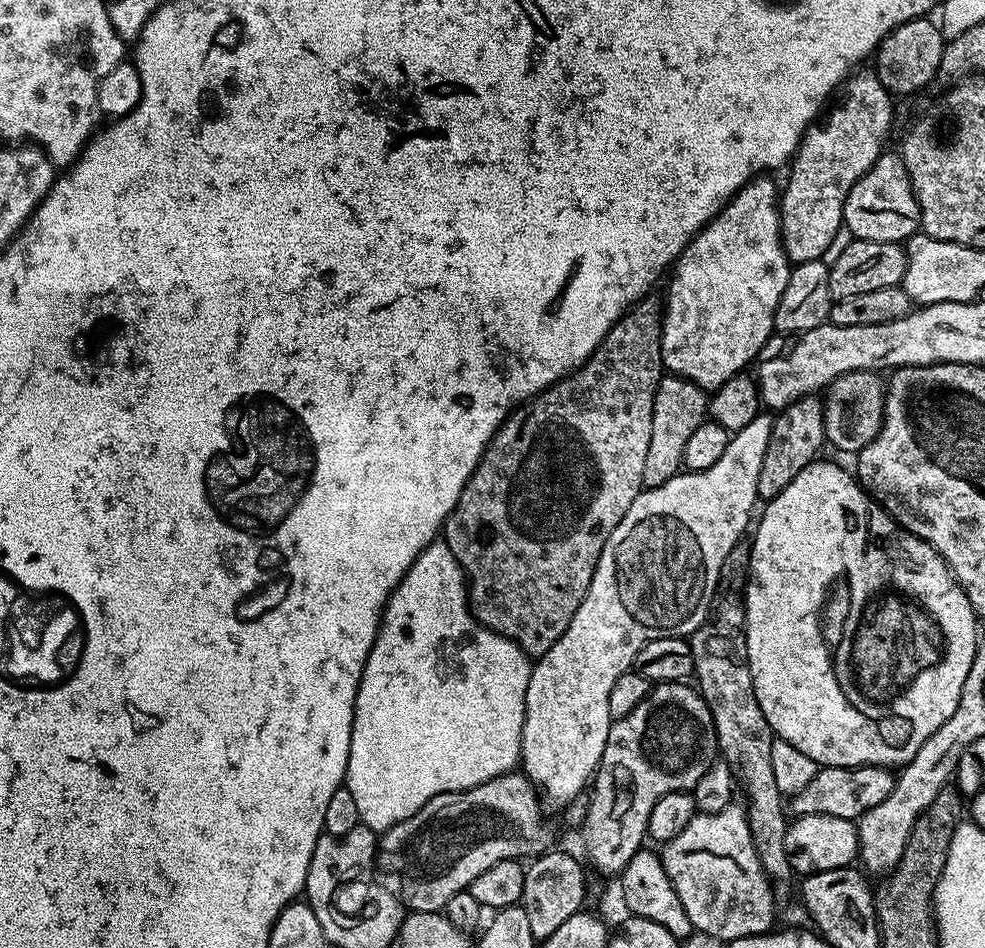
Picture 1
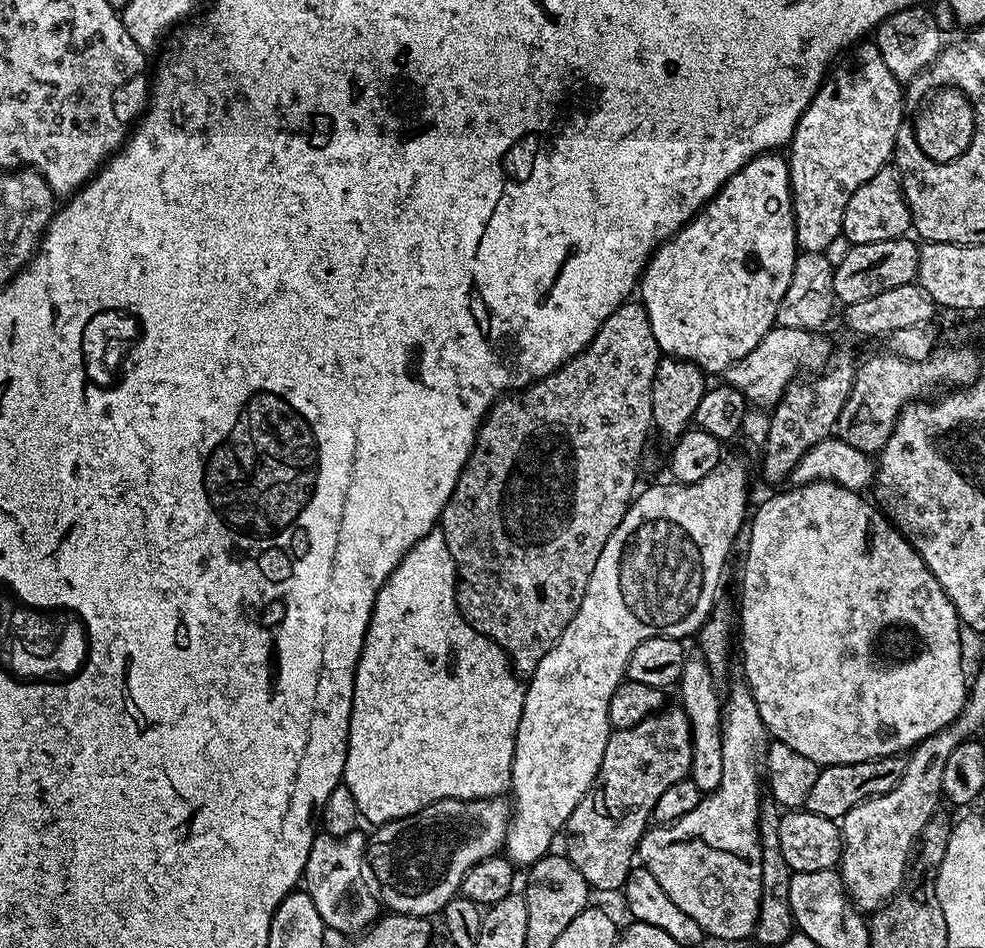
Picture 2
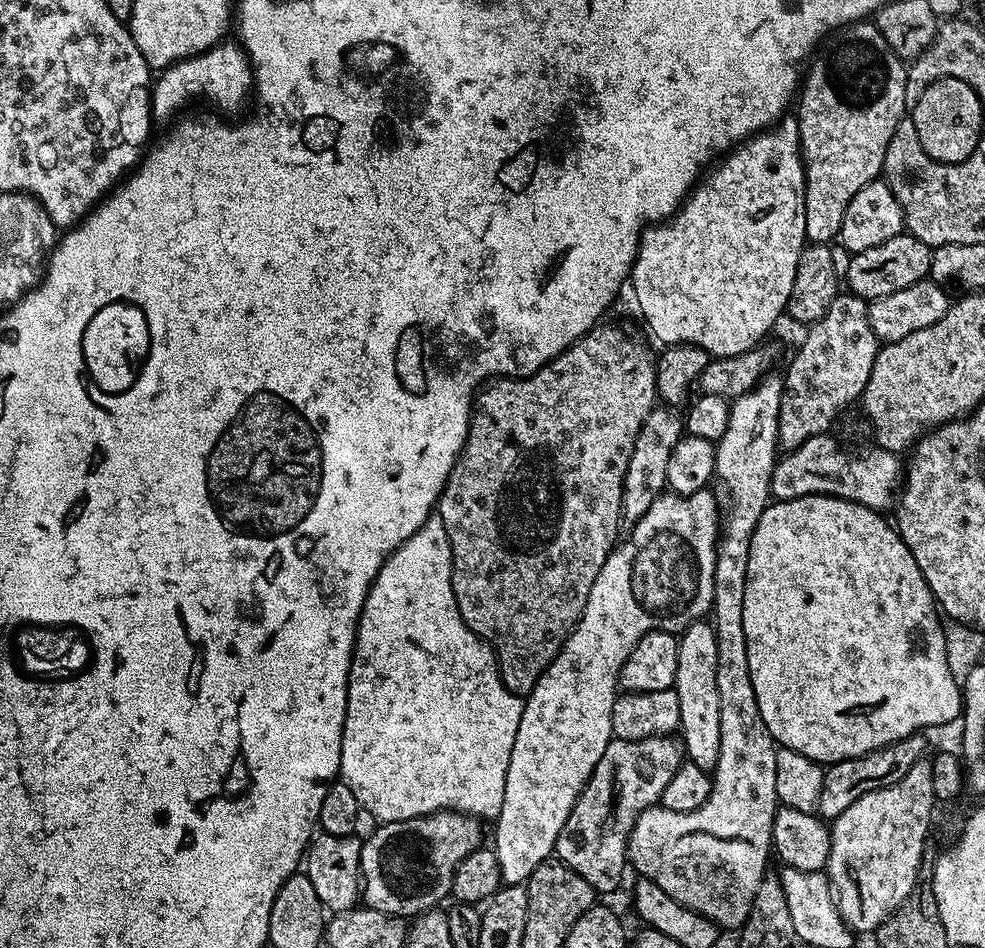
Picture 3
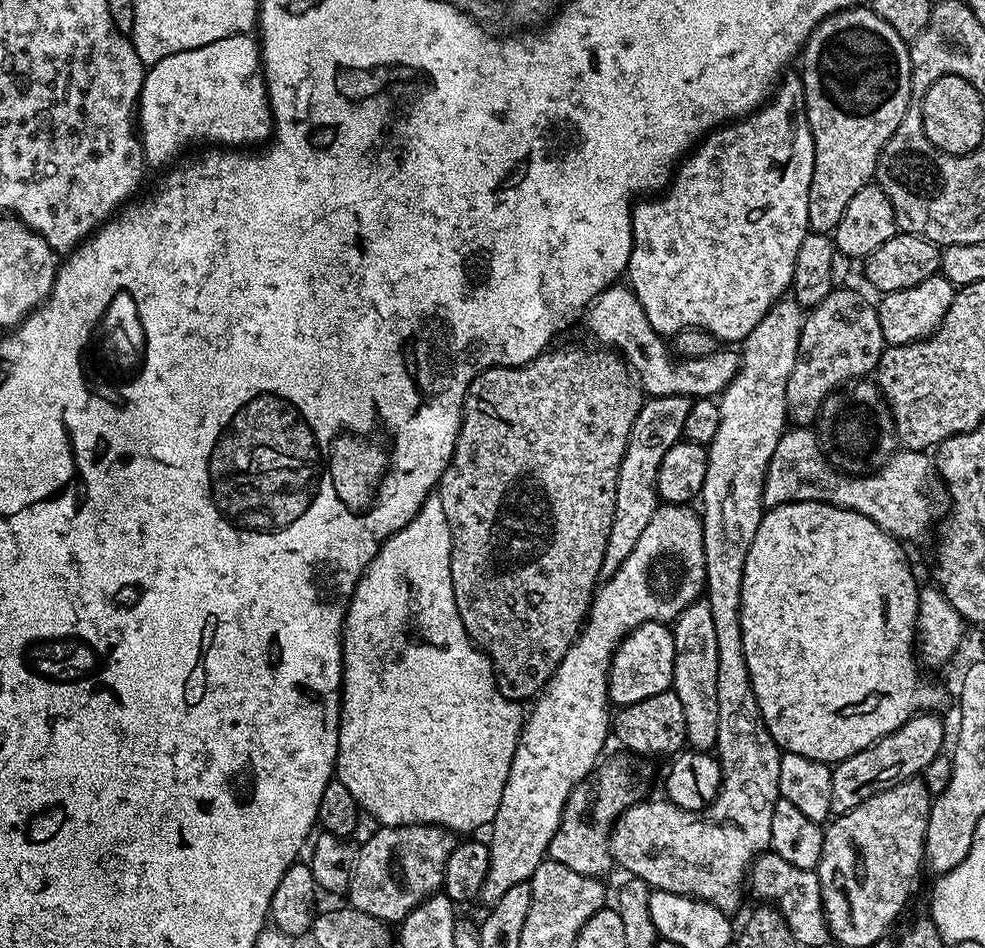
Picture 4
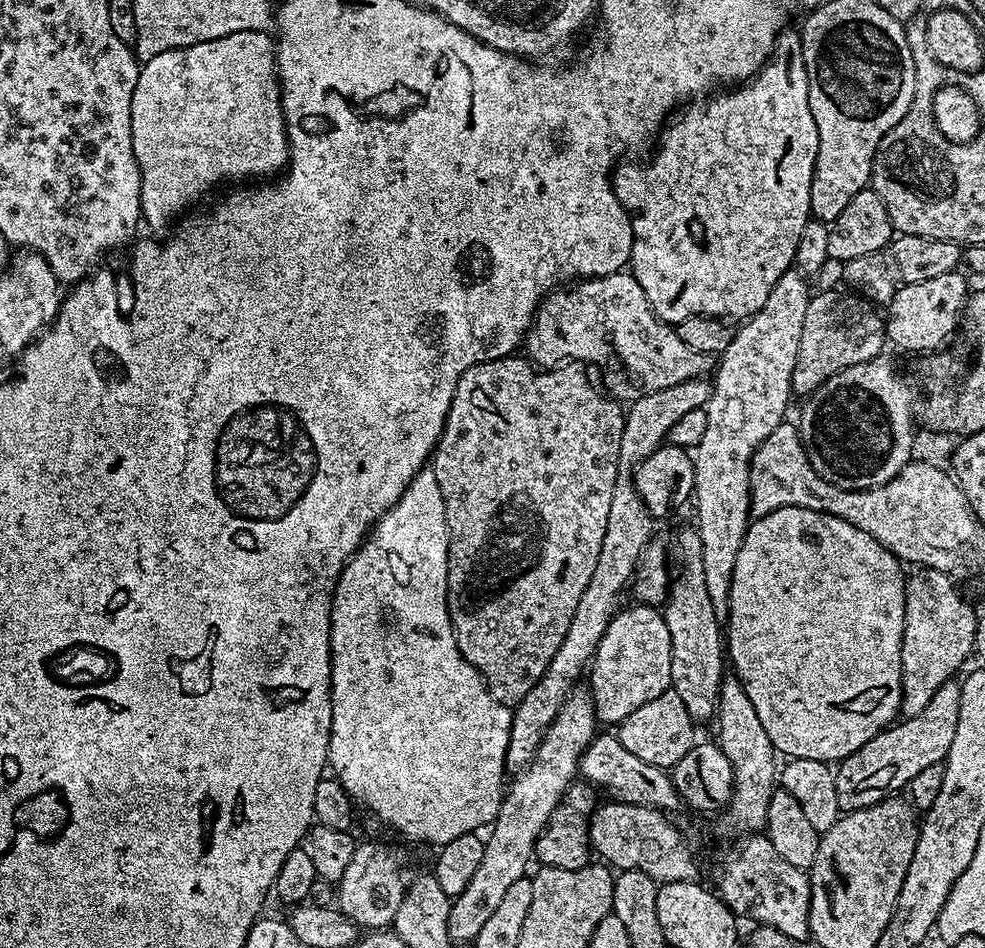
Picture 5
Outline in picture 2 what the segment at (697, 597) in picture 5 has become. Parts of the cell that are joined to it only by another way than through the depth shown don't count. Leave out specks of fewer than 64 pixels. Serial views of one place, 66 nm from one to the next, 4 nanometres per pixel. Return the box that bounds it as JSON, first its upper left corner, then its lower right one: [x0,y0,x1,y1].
[678,654,722,794]

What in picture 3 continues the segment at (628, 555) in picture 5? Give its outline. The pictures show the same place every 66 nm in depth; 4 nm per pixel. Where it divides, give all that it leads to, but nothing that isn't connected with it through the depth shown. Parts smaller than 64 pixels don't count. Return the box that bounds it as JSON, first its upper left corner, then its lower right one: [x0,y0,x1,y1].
[620,406,685,526]

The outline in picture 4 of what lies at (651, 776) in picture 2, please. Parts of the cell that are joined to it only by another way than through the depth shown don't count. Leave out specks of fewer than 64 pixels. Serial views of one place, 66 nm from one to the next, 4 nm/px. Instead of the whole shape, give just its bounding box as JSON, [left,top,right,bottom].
[547,756,641,878]

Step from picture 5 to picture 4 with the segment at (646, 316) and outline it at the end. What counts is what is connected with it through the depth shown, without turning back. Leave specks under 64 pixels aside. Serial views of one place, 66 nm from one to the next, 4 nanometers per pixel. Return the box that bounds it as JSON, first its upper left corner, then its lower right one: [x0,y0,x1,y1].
[586,282,740,398]

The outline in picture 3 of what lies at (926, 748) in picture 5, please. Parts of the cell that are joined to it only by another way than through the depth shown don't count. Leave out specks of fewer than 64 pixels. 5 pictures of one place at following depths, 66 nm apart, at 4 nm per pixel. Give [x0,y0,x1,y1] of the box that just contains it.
[819,734,925,822]

